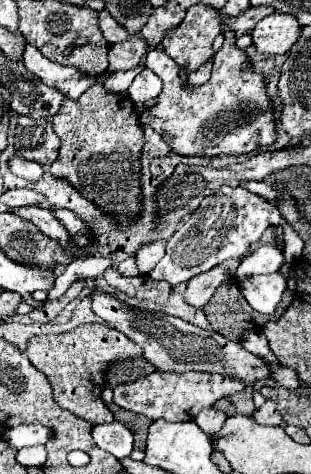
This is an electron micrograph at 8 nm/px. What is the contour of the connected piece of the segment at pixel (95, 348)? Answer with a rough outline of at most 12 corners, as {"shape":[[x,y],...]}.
{"shape":[[107,324],[29,338],[55,402],[89,424],[113,360],[143,350]]}

